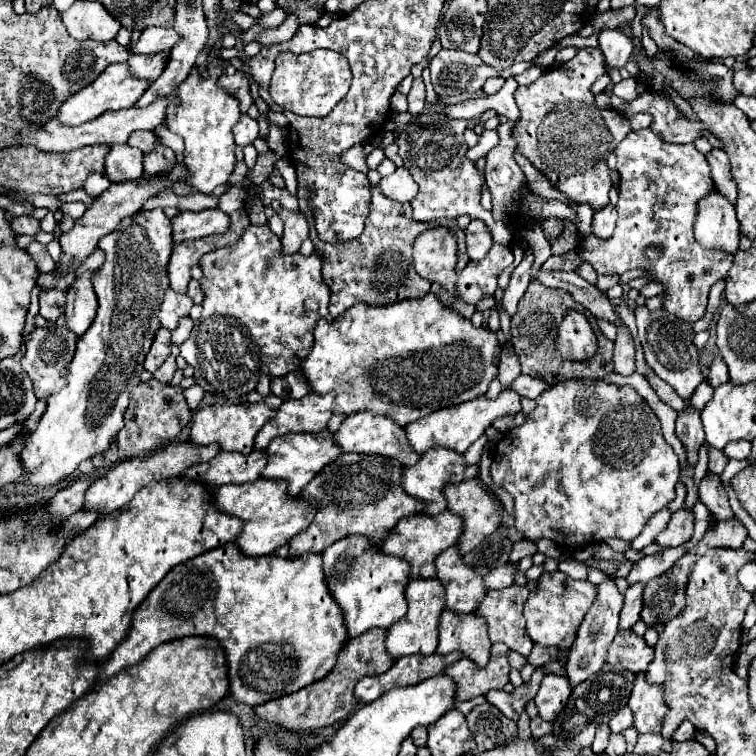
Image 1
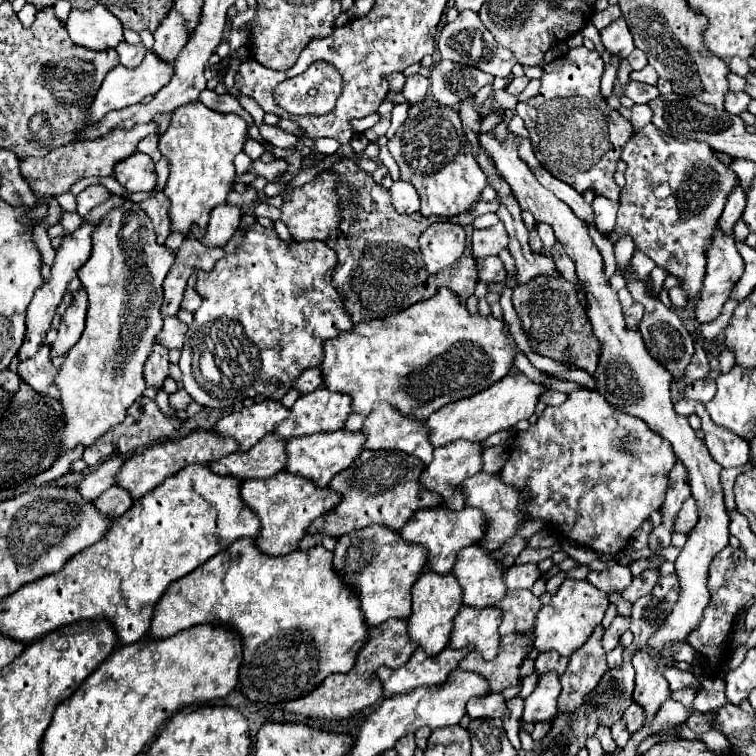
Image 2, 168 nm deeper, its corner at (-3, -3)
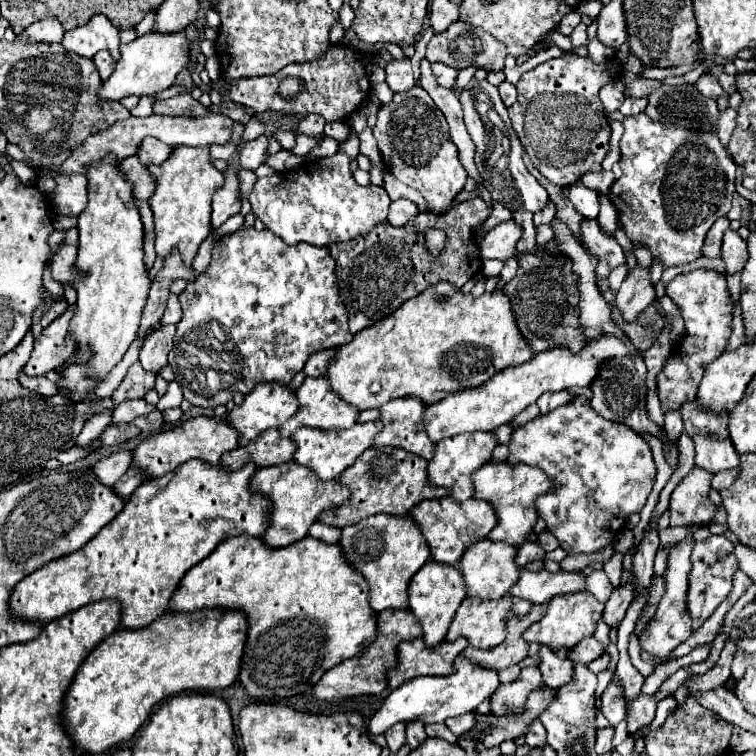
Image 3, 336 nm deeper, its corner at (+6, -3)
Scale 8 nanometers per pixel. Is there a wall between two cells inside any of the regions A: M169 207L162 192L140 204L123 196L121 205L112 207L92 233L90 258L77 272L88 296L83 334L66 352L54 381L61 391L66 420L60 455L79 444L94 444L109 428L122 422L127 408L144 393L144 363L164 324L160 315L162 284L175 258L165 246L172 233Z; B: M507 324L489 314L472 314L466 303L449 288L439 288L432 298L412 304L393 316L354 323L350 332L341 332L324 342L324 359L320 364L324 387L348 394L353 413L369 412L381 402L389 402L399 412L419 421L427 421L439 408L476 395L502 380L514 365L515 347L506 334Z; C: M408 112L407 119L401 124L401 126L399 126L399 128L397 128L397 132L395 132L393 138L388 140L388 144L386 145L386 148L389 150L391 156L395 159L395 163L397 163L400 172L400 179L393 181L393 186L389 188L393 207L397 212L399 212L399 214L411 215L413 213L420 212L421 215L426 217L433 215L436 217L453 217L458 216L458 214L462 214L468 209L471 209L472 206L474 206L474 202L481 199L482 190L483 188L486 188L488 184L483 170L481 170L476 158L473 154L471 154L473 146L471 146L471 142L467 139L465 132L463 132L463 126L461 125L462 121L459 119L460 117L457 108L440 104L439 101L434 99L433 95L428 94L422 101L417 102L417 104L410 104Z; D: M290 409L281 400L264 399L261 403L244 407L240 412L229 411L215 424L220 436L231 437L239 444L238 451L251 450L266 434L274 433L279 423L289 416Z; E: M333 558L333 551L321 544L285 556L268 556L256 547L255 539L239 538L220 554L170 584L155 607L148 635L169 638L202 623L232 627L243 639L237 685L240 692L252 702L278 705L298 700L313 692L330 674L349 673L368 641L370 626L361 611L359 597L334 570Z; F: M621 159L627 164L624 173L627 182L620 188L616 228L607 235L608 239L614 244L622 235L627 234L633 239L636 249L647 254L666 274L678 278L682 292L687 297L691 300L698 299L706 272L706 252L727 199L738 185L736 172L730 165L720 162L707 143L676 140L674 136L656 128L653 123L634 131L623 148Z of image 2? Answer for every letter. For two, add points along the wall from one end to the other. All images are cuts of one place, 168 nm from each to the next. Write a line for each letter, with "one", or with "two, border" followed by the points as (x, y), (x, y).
A: two, border (140, 204), (139, 206), (152, 224), (155, 240), (159, 244), (164, 245)
B: one
C: two, border (400, 179), (410, 183), (416, 190), (419, 197), (419, 211)
D: one
E: one
F: one

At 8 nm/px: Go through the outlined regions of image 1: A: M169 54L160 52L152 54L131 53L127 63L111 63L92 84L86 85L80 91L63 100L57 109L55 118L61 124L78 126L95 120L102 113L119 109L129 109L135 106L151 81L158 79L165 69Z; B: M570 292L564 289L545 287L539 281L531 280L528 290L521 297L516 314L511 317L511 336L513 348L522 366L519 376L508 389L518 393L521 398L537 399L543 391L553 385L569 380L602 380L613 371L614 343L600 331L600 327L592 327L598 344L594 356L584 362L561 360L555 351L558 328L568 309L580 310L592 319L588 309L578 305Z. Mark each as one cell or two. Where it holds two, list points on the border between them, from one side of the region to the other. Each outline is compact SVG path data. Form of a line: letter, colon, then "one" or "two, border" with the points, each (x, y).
A: two, border (127, 63), (129, 70), (134, 76), (150, 82)
B: two, border (520, 373), (540, 379), (547, 387)

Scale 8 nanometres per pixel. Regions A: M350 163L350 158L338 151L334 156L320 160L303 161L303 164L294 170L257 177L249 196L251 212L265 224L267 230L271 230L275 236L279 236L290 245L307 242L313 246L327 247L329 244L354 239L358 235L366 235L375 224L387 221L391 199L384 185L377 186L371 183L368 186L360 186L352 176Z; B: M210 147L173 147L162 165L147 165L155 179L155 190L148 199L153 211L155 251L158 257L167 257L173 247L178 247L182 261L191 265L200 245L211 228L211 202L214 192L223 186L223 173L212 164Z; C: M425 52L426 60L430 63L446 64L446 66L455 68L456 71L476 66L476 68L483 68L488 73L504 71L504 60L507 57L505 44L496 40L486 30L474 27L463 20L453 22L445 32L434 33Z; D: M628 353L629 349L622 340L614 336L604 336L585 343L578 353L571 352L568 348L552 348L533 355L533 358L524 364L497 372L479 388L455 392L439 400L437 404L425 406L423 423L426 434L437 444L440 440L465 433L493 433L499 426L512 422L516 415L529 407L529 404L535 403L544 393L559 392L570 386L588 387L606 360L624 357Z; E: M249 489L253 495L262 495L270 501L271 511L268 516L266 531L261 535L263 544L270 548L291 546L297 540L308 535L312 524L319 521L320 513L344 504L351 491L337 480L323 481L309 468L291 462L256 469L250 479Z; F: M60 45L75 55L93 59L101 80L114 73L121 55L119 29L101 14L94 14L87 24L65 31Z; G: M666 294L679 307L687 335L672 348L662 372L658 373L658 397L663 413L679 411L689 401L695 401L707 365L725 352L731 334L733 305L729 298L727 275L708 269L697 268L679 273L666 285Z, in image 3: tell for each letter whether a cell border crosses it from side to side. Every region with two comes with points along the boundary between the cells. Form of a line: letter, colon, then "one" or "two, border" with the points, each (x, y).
A: one
B: one
C: one
D: one
E: one
F: two, border (93, 58), (98, 51), (106, 50), (116, 61)
G: one

